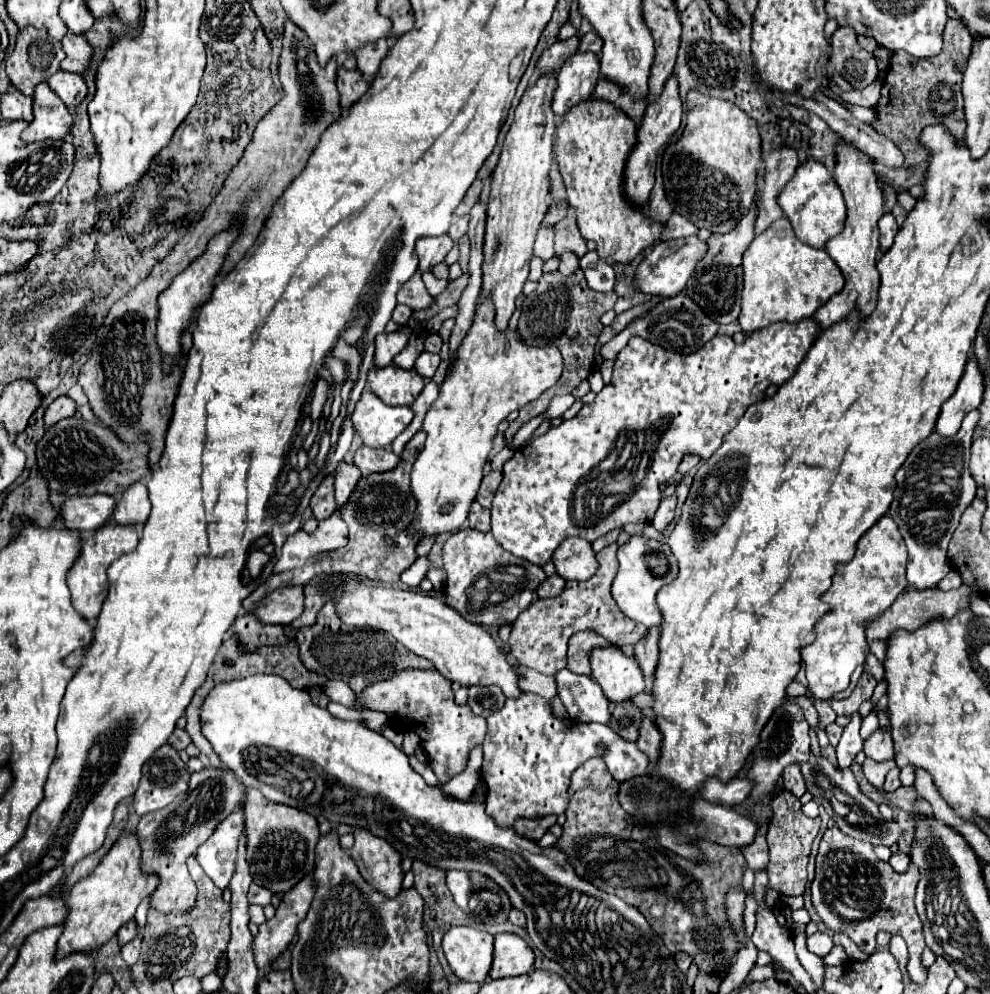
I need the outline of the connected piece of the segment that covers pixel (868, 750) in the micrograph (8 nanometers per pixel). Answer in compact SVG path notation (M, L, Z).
M878 729L876 733L872 733L866 741L864 741L864 753L866 757L874 759L874 761L886 761L894 757L892 751L892 737L888 731Z

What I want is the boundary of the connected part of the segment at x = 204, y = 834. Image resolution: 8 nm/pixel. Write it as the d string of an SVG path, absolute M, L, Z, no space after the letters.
M204 767L198 773L190 773L188 789L184 795L178 795L172 805L140 819L136 833L142 847L142 869L160 877L160 885L152 895L154 909L162 913L192 909L196 901L196 885L188 873L186 859L214 833L222 819L242 805L244 791L244 783L240 783L240 779L226 767Z

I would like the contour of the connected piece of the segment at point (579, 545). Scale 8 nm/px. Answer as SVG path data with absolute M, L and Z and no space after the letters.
M564 539L564 543L554 551L552 563L560 577L576 581L590 579L598 567L596 553L584 539Z

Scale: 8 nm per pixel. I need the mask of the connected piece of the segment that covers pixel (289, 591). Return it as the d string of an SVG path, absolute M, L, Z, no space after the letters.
M284 587L268 593L252 613L268 625L288 625L304 611L304 587Z

